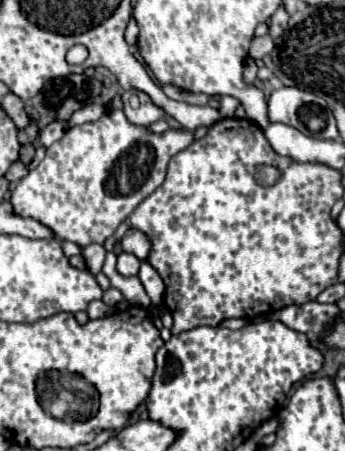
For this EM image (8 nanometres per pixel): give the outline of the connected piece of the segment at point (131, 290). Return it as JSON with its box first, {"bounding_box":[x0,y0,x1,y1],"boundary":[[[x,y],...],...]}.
{"bounding_box":[104,258,152,308],"boundary":[[[106,258],[104,274],[108,276],[110,284],[112,284],[116,290],[120,290],[122,296],[124,296],[130,304],[140,306],[140,308],[148,308],[152,302],[150,302],[150,298],[148,298],[148,294],[146,294],[146,290],[144,290],[144,286],[142,286],[142,282],[140,282],[136,276],[132,276],[130,280],[126,280],[122,274],[118,274],[118,270],[116,270],[114,264],[116,264],[116,258]]]}

